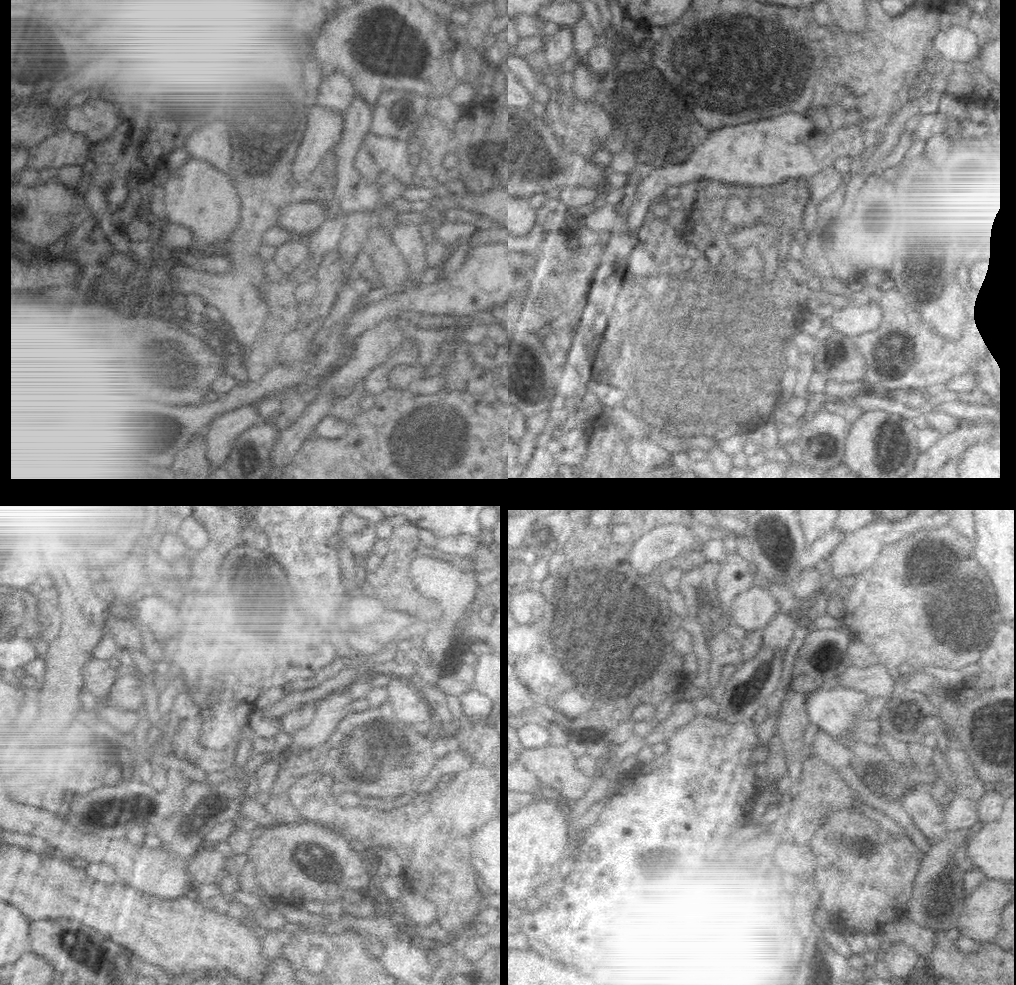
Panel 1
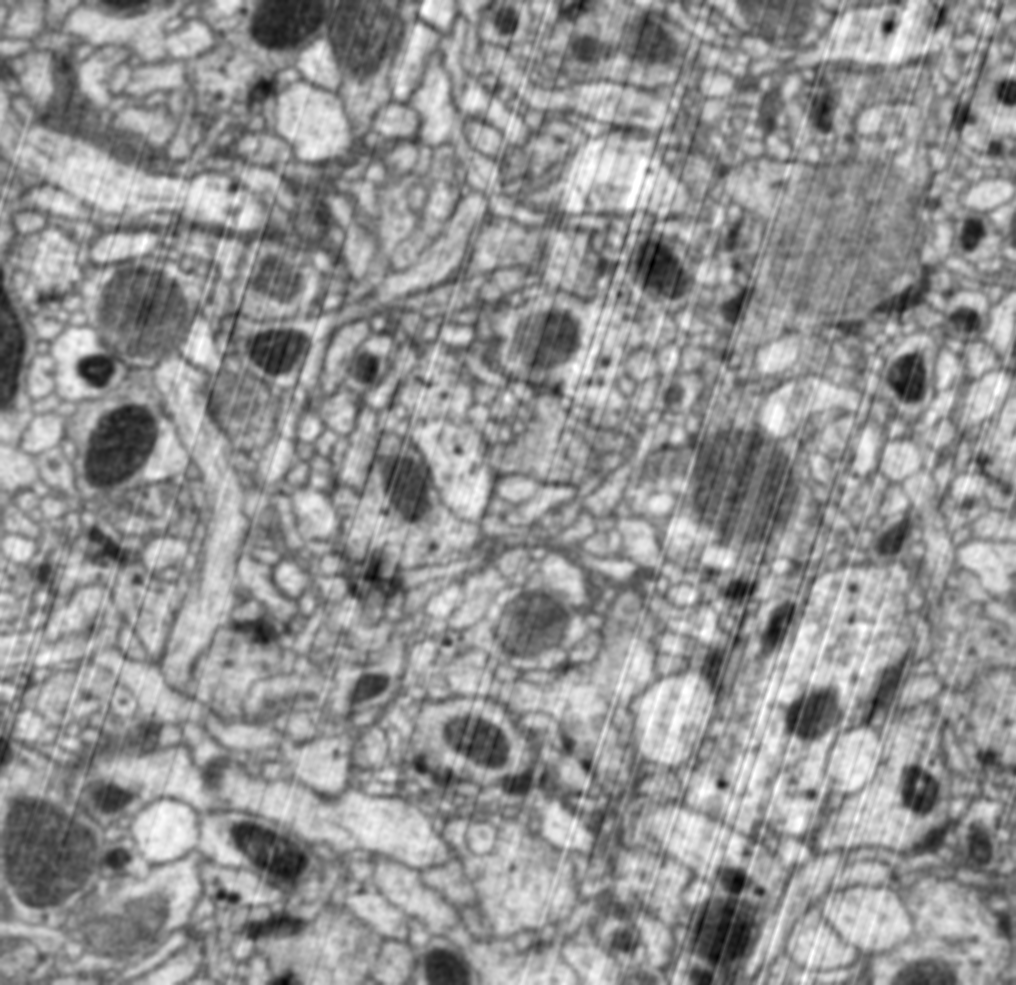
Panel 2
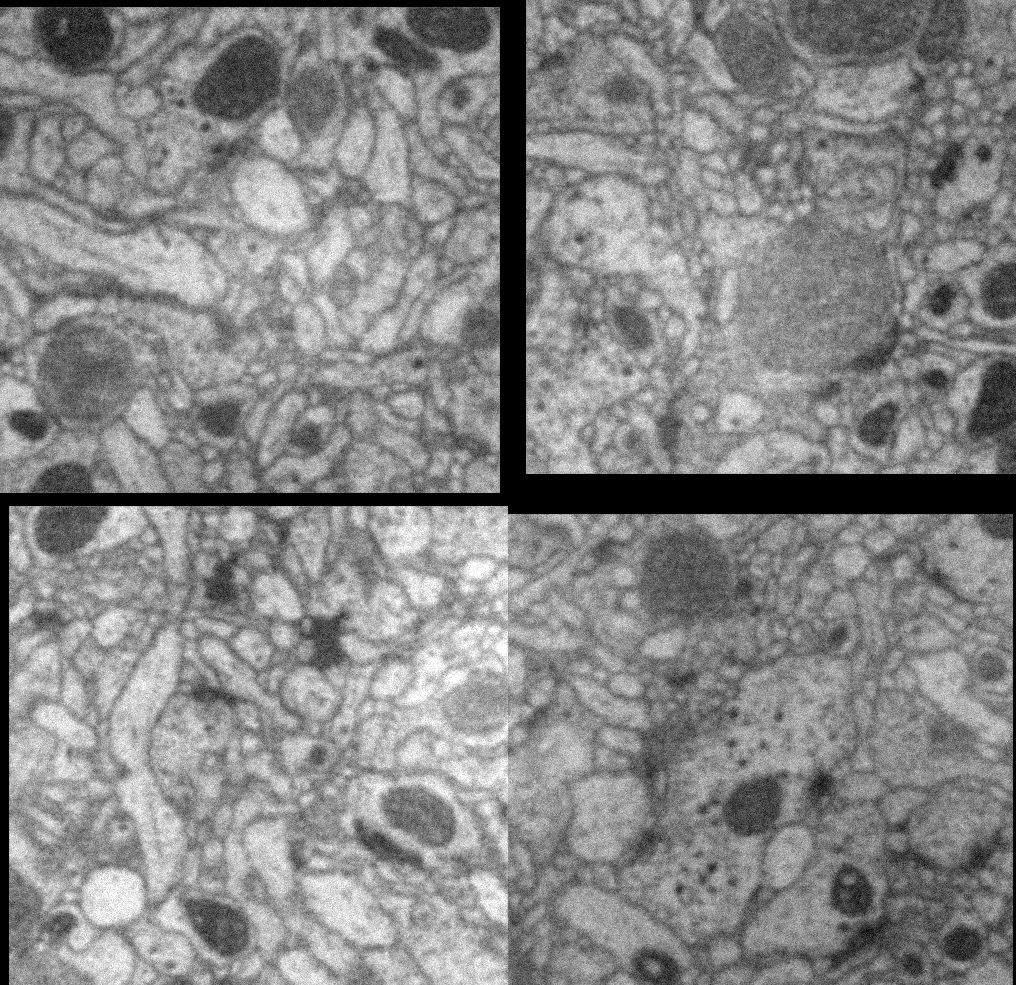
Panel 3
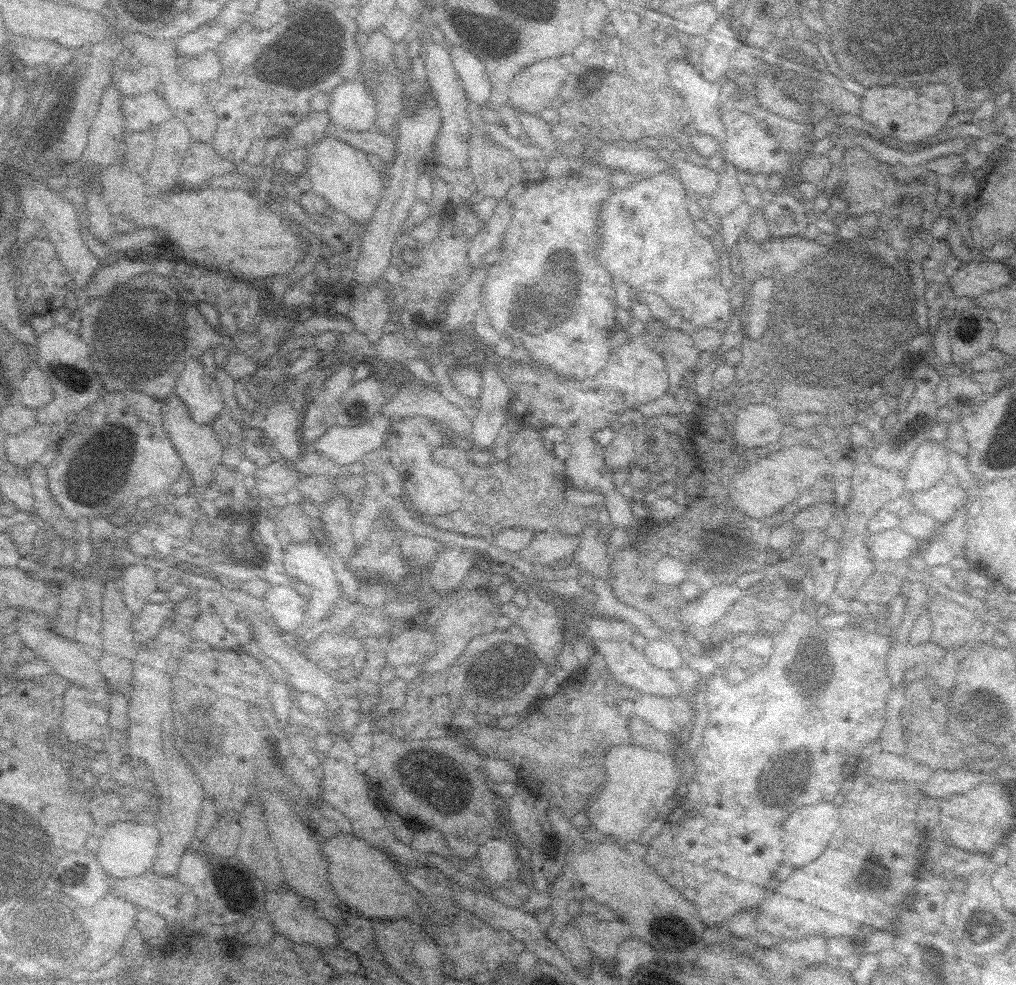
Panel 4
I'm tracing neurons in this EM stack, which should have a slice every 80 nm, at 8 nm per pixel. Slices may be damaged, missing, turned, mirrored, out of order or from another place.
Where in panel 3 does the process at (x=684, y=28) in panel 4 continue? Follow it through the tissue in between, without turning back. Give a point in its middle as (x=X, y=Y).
(x=654, y=3)

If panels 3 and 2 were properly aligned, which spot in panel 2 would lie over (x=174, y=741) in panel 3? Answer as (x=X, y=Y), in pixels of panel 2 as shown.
(x=226, y=672)

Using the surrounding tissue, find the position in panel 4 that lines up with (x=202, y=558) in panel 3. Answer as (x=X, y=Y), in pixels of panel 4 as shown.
(x=230, y=516)

